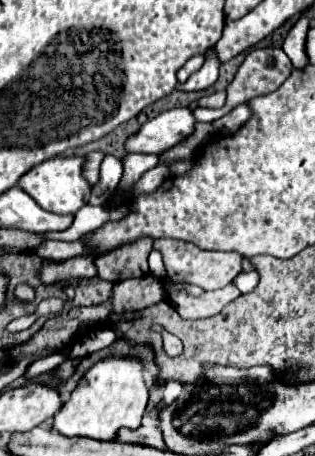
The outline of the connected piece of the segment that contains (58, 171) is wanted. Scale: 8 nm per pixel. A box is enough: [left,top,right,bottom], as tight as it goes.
[19,156,91,214]

